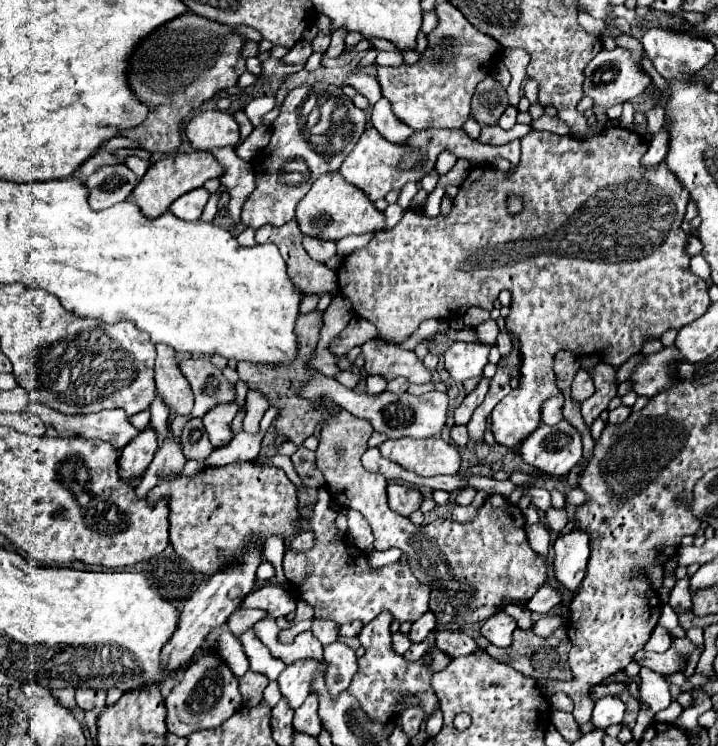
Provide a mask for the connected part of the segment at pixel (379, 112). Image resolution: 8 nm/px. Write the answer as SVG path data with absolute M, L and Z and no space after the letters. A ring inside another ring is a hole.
M381 97L371 111L371 123L373 127L391 143L405 143L409 139L409 135L413 135L413 129L407 127L405 123L401 123L393 111L391 111L391 103Z

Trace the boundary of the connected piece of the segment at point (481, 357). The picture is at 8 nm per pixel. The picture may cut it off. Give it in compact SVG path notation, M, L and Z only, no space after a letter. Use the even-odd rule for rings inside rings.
M455 341L445 351L445 369L459 383L471 377L479 377L483 375L483 367L487 365L489 349L491 345L485 345L485 343Z

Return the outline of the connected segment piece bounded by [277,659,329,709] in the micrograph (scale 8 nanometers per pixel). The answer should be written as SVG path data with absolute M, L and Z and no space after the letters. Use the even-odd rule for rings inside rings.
M299 659L285 667L285 671L279 675L277 683L281 687L283 697L289 701L293 709L297 709L311 693L311 683L319 671L327 673L327 661L317 659Z

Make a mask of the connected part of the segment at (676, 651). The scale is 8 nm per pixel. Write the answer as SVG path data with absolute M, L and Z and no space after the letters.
M673 637L671 645L669 645L669 649L665 653L637 653L633 659L639 665L649 667L655 673L669 675L669 673L683 671L693 651L695 651L695 645L689 639Z

